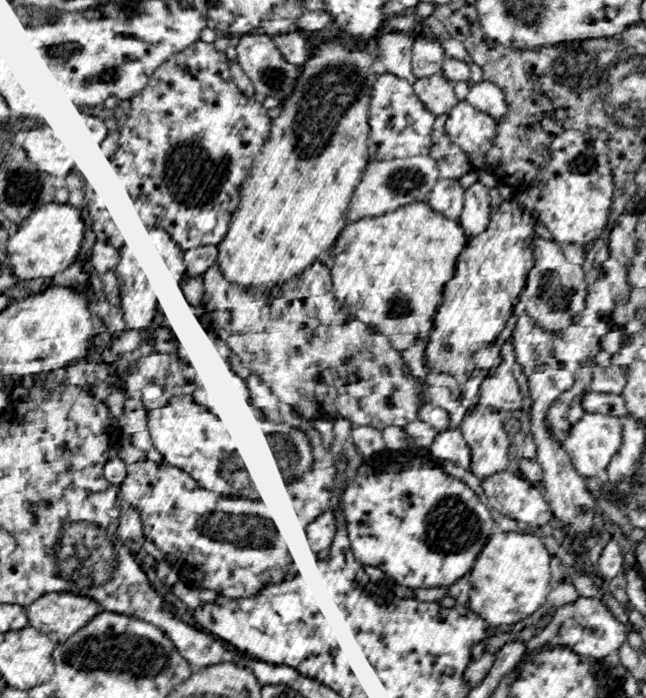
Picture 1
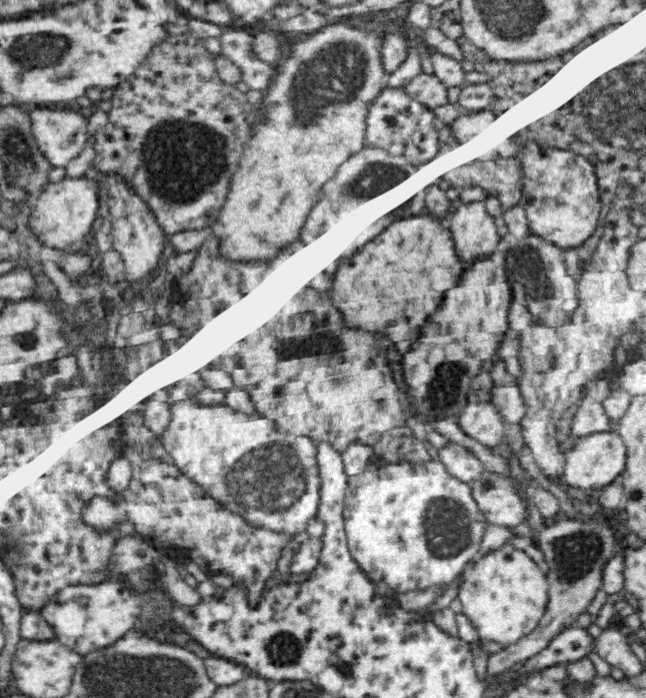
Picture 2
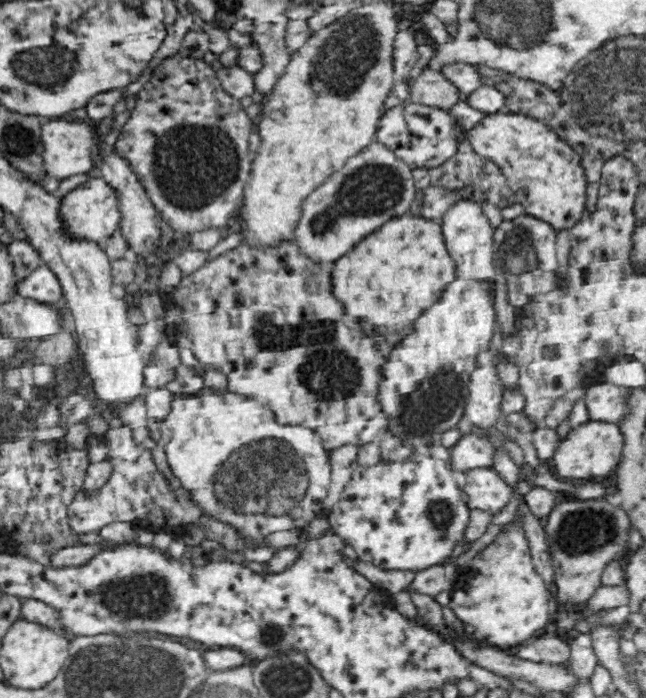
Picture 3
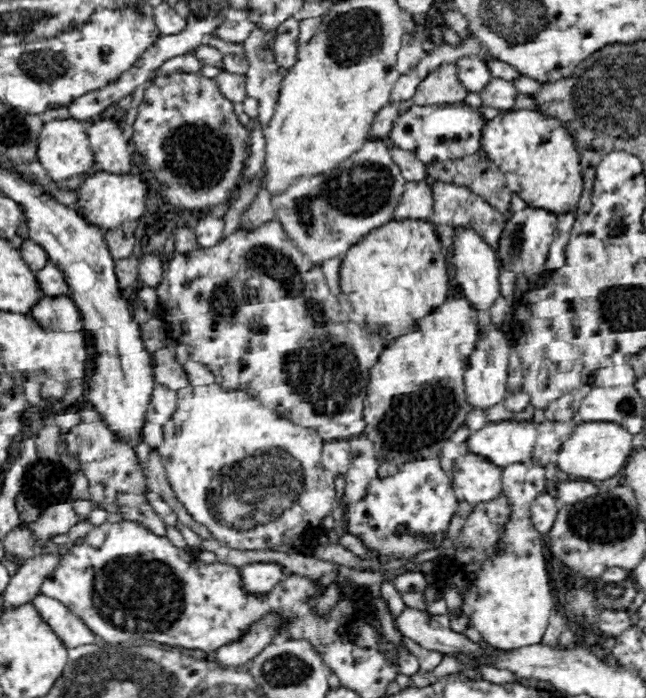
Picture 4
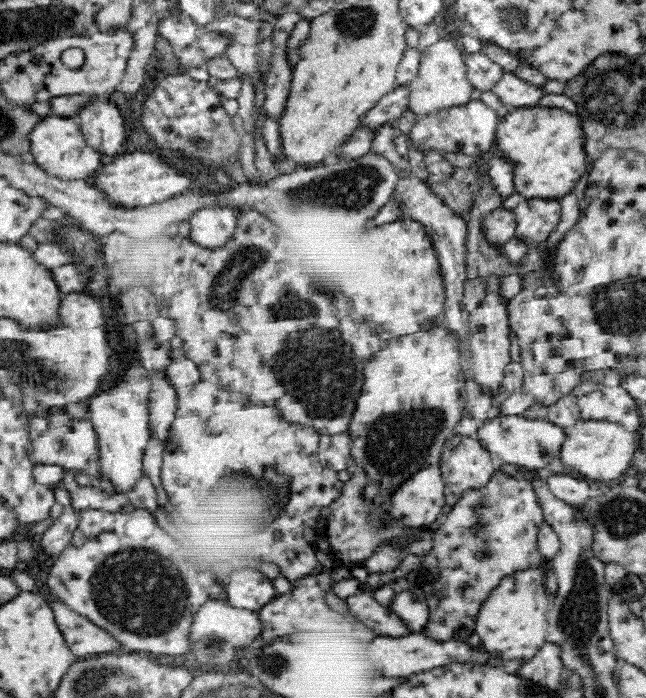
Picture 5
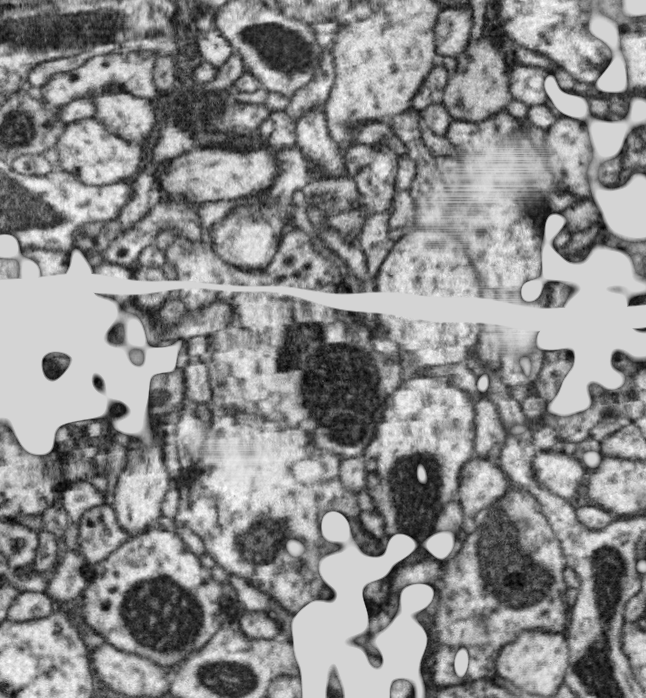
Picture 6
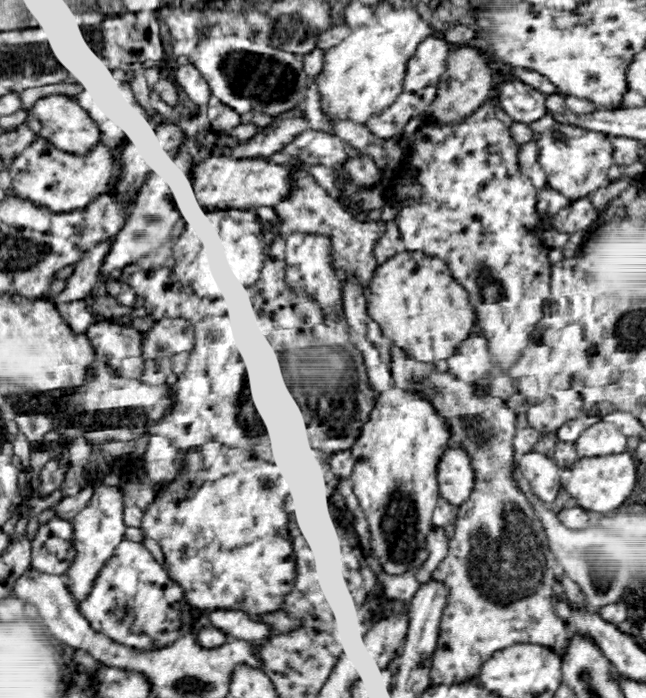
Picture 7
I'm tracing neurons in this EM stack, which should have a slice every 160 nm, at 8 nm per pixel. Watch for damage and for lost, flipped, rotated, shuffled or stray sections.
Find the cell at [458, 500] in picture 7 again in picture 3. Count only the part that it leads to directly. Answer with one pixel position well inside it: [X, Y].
[485, 490]

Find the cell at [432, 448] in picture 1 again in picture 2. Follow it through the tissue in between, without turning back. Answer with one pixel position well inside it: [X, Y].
[460, 462]

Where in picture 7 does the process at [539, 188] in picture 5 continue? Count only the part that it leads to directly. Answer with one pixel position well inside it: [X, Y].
[576, 161]

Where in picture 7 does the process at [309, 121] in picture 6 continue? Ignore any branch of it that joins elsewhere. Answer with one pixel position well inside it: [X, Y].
[308, 209]

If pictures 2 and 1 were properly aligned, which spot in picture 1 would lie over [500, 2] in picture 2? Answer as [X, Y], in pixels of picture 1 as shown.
[514, 5]

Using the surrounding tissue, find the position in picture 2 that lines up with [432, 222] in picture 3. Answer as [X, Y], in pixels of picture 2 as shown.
[437, 229]

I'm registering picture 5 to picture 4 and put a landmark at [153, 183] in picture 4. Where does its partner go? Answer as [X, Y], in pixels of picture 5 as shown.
[153, 183]

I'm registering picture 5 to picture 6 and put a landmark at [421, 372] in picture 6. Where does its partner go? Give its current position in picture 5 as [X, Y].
[394, 342]

